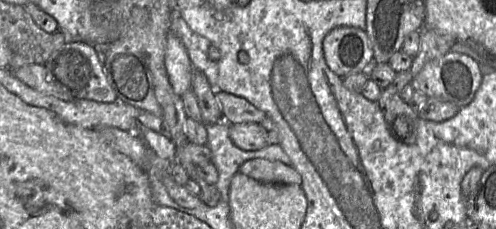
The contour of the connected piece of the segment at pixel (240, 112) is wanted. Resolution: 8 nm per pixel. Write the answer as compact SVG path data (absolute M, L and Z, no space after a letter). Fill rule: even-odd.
M216 90L216 99L222 110L222 118L229 124L260 123L266 131L267 145L279 143L279 129L267 114L245 98Z

